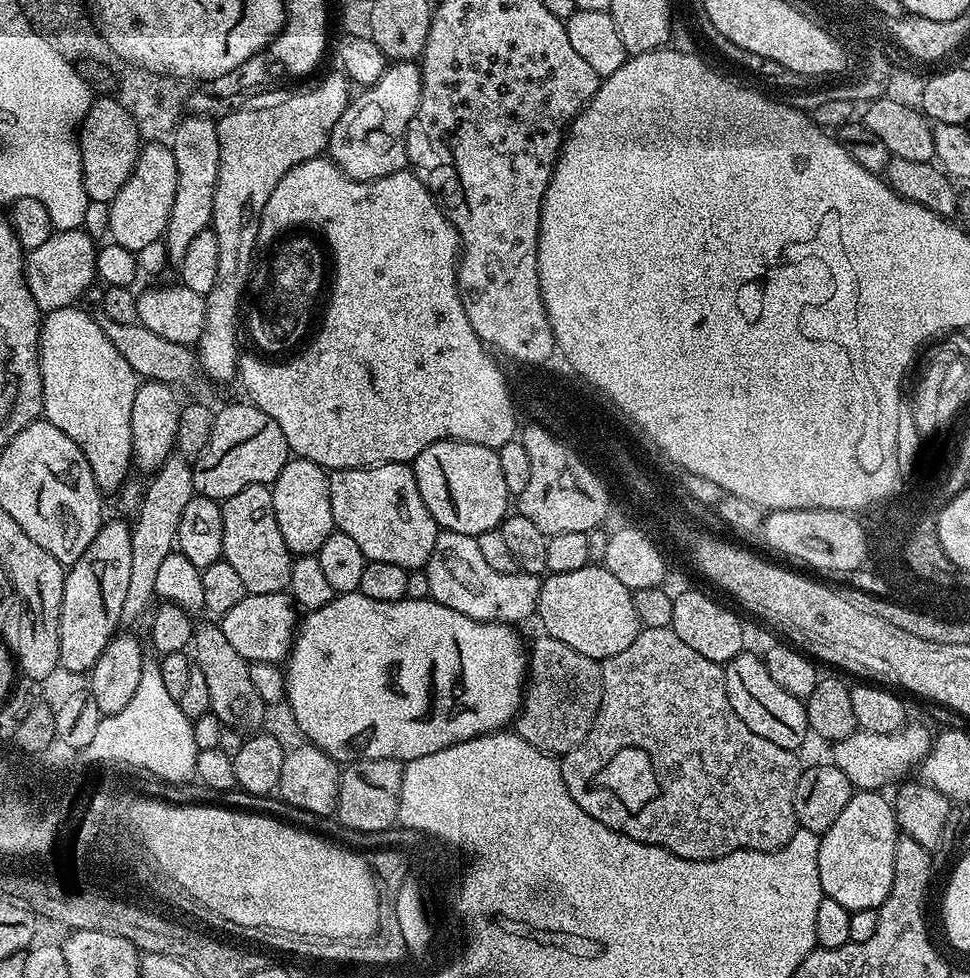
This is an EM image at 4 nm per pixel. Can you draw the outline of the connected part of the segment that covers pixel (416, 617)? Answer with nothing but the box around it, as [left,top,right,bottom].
[286,591,528,762]

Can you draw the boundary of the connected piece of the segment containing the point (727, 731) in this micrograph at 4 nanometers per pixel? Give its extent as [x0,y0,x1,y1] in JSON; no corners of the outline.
[559,627,802,860]

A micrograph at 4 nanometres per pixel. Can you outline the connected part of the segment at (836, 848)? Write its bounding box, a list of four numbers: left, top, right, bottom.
[818,791,898,913]

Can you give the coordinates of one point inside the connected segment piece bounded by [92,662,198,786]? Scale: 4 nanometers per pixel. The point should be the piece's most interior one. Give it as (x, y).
(151, 733)

